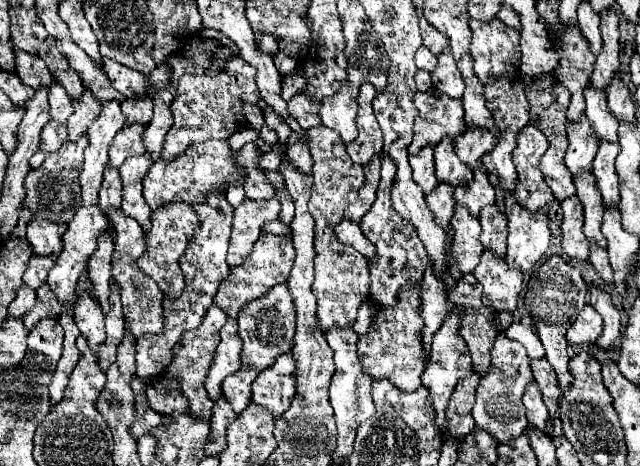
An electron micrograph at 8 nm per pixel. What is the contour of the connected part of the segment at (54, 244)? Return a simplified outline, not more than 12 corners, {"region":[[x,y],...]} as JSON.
{"region":[[30,220],[26,236],[36,256],[58,256],[66,224]]}

